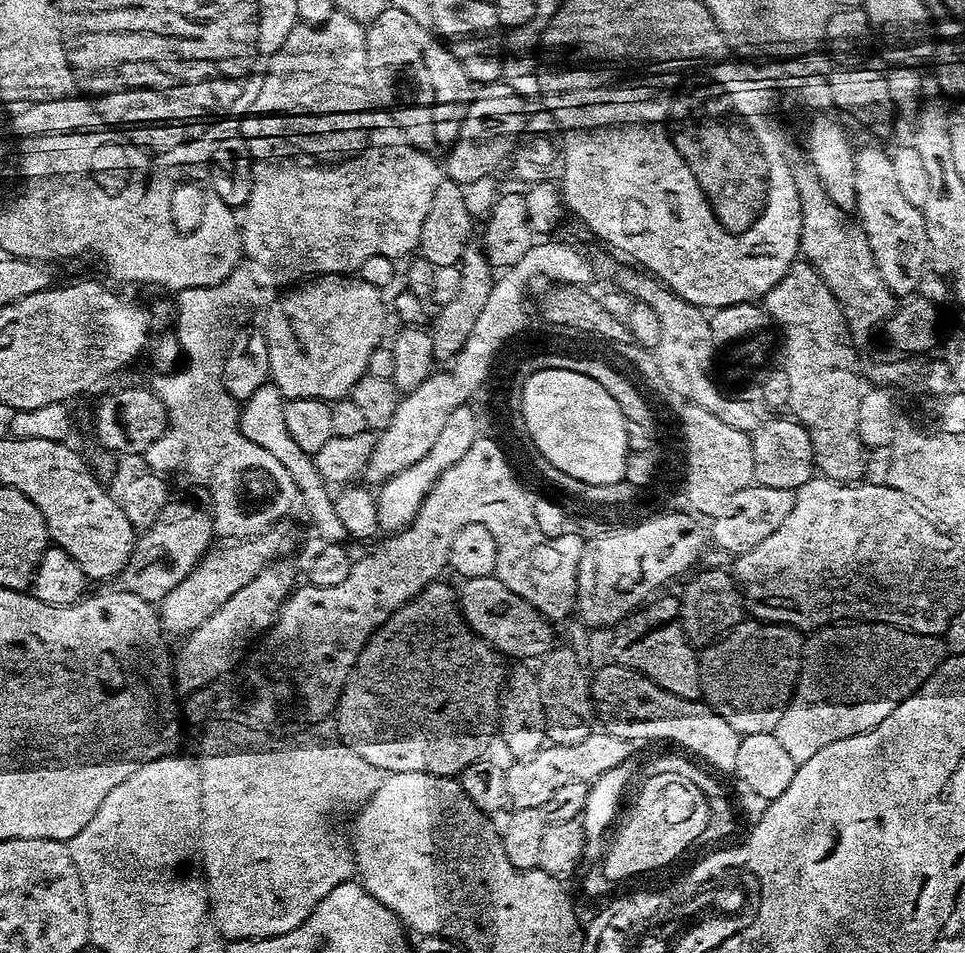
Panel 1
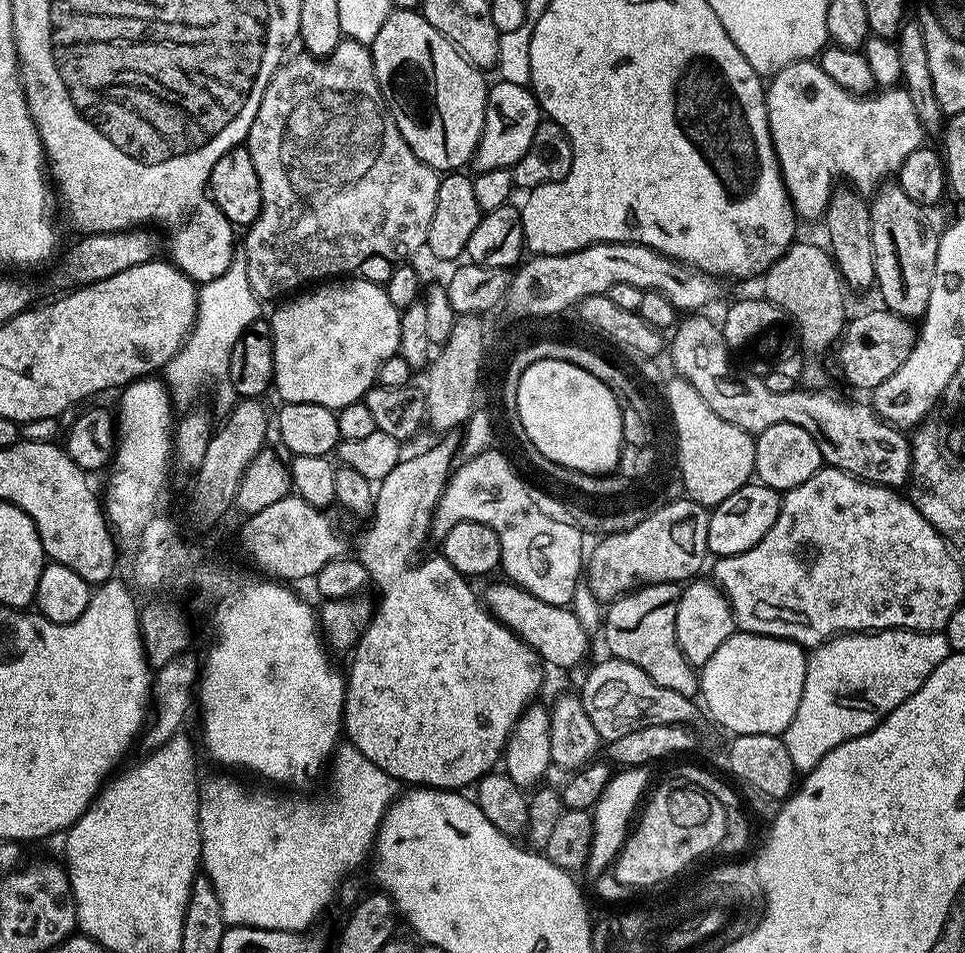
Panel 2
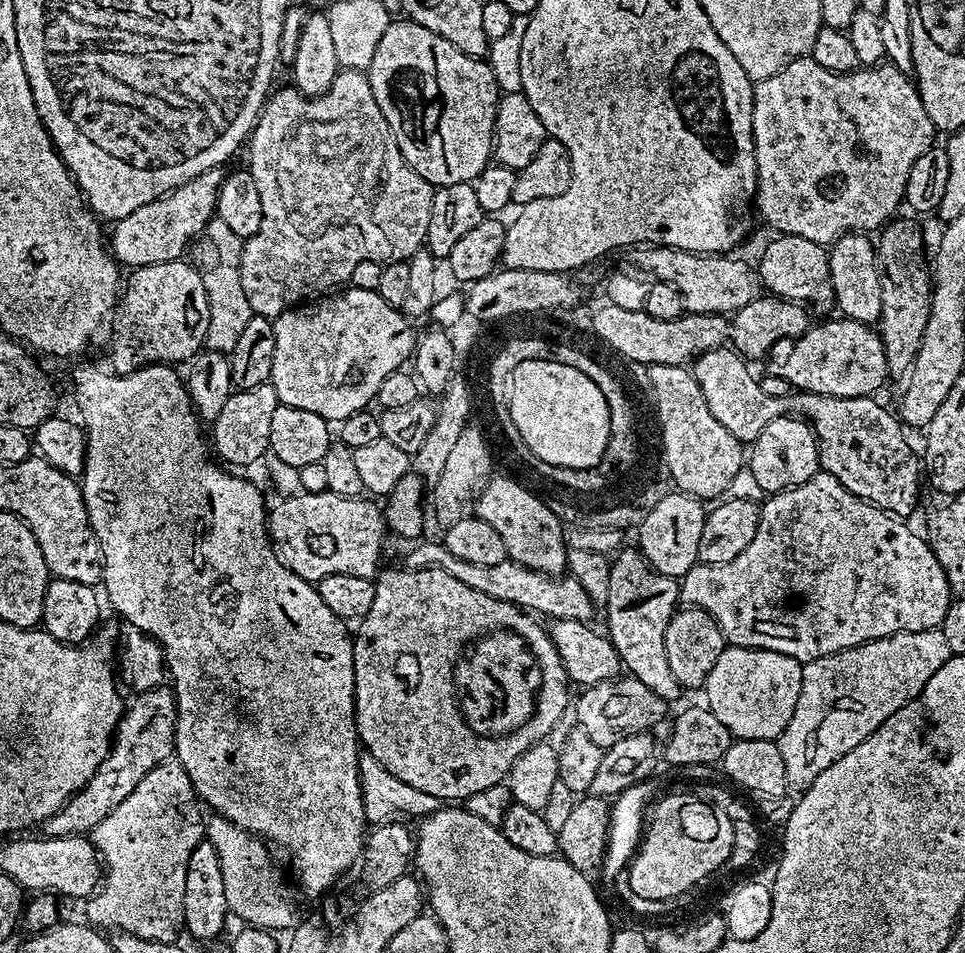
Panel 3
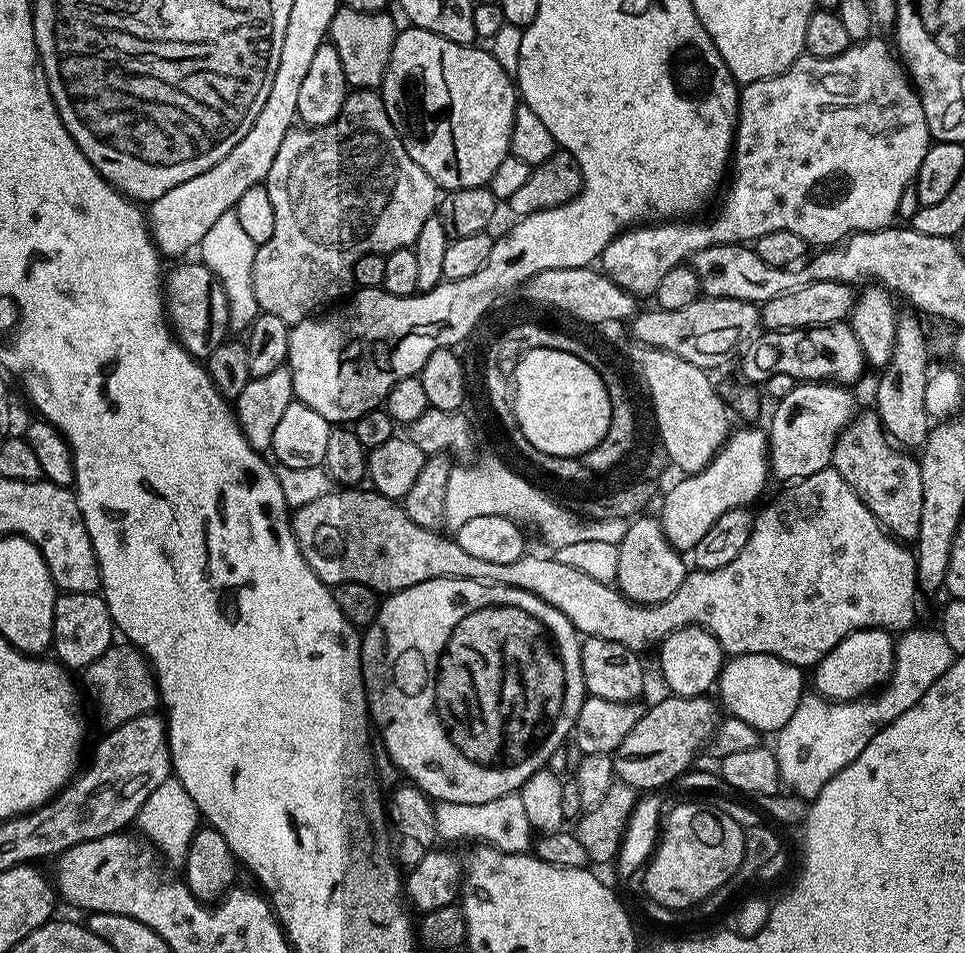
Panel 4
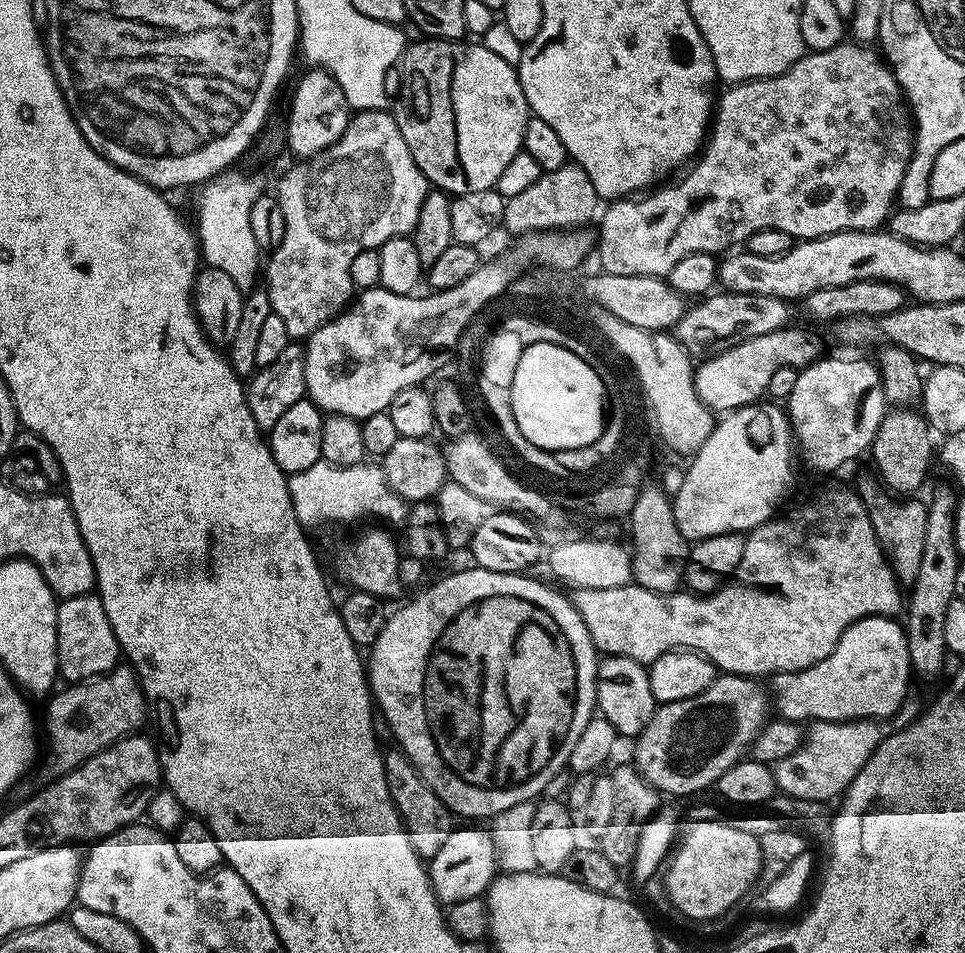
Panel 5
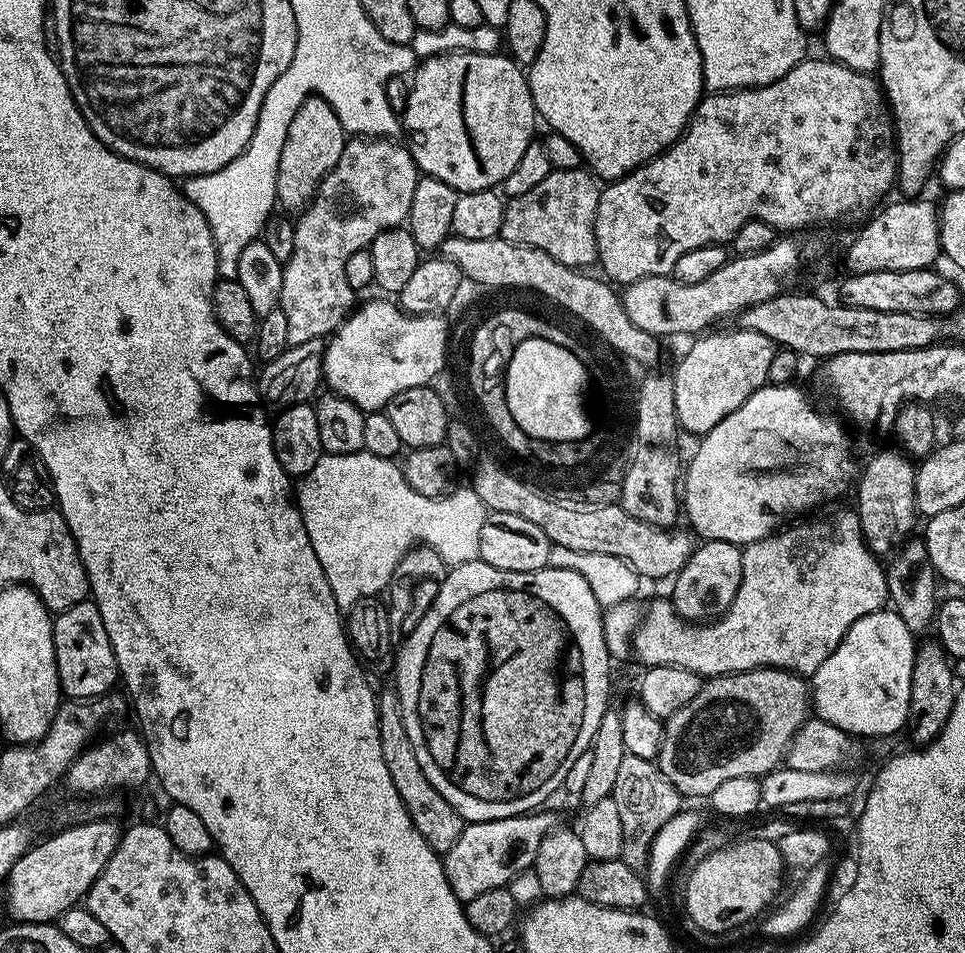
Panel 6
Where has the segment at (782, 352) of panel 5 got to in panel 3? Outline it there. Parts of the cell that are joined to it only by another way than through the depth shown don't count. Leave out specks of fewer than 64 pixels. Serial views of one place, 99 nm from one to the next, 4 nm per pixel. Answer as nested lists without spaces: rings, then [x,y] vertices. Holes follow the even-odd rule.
[[[828,320],[825,324],[813,323],[807,332],[791,341],[792,349],[784,360],[782,375],[792,384],[793,389],[808,392],[825,392],[828,396],[872,396],[890,376],[884,338],[872,324],[861,320]]]

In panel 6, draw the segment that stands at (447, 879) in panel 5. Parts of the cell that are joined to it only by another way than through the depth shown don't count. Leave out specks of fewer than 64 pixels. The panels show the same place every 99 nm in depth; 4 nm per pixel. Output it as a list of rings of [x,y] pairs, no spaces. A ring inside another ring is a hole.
[[[536,810],[531,814],[511,816],[505,820],[487,820],[481,824],[465,823],[462,834],[450,850],[443,853],[444,873],[461,902],[478,898],[486,890],[507,886],[516,875],[531,869],[536,862],[542,838],[557,827],[558,820],[551,811]]]

